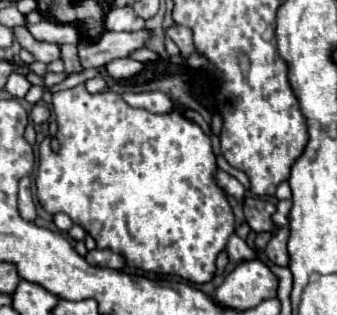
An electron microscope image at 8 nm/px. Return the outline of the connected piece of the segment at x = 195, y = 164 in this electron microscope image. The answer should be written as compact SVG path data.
M78 84L70 90L62 90L56 92L52 96L52 106L56 112L56 122L58 122L58 132L56 132L56 140L60 142L60 152L50 152L48 144L50 138L46 138L40 144L40 166L38 166L38 176L36 176L36 194L38 194L38 202L40 206L48 212L48 214L58 214L64 212L66 216L72 218L74 224L82 226L86 230L86 234L90 234L96 240L96 248L110 248L120 252L126 258L126 264L144 272L154 272L154 274L170 274L170 276L180 276L186 282L192 284L204 284L210 282L216 276L216 258L218 254L226 248L228 238L234 234L234 214L232 208L228 204L226 192L218 186L214 174L218 170L216 166L216 156L212 150L212 142L210 138L202 132L202 128L188 120L186 116L182 116L178 110L170 110L166 114L154 114L148 110L138 110L128 106L120 94L116 92L98 92L98 94L90 94L86 90L84 84Z

